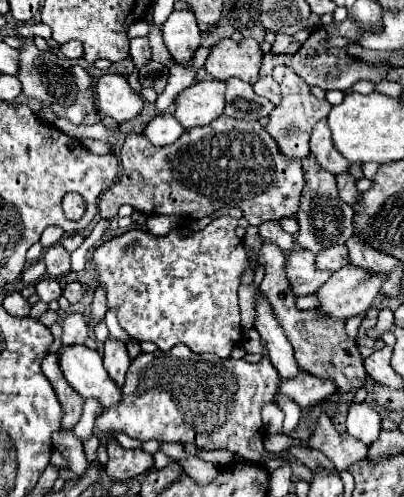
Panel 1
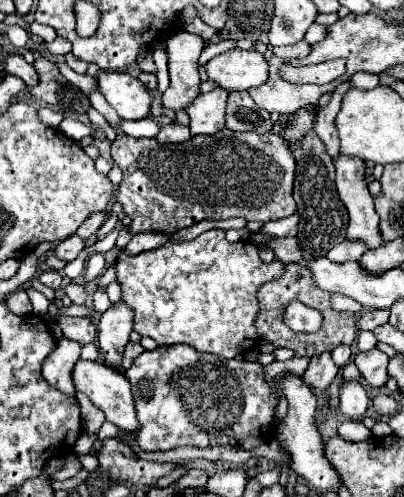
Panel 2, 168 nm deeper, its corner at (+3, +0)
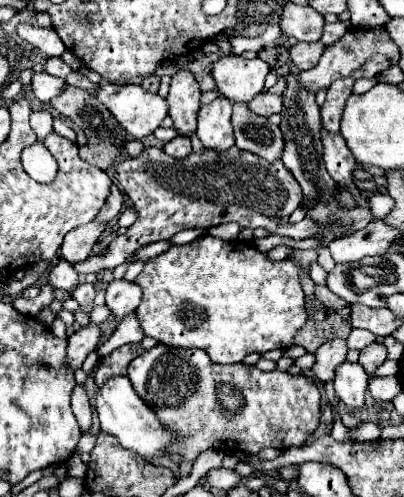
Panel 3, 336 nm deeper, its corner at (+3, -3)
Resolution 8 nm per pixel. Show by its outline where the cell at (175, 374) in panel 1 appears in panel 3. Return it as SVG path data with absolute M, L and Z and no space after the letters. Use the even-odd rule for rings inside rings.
M156 344L146 350L142 356L134 358L128 366L128 378L136 394L160 416L160 422L174 432L176 440L170 448L182 456L180 474L188 476L194 460L204 450L222 450L222 452L248 452L258 454L262 448L300 448L312 440L314 430L320 420L320 392L312 378L298 374L292 376L282 370L262 372L252 364L222 366L214 364L204 350L192 348L172 348Z

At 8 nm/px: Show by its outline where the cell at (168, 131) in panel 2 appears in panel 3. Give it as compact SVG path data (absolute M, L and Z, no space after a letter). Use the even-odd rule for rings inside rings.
M176 136L174 140L170 140L168 144L164 144L164 152L172 158L184 158L184 156L190 156L192 154L192 144L188 138L184 136Z

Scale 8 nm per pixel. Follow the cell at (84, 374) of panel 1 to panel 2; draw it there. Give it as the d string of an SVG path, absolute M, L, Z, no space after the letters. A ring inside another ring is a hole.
M78 359L76 367L72 371L72 379L74 379L76 391L82 391L100 411L104 411L106 421L110 421L116 427L120 427L124 431L130 431L130 433L138 429L138 419L136 419L136 411L134 411L130 383L124 377L124 373L118 373L114 369L108 369L100 361L84 361L84 359Z

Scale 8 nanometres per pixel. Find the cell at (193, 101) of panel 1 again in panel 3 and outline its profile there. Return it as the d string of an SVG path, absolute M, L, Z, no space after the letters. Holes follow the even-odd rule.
M218 96L214 102L200 108L196 136L202 140L204 148L222 152L234 146L230 114L232 114L232 102L226 100L224 96Z

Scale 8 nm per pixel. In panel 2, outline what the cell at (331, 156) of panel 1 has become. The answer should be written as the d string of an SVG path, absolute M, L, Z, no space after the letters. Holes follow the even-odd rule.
M342 83L340 87L336 87L336 91L332 93L330 103L324 109L318 109L316 113L316 123L314 123L314 133L322 139L328 155L334 159L340 155L338 151L338 131L334 127L334 117L340 111L340 101L344 97L344 93L350 89L350 83Z

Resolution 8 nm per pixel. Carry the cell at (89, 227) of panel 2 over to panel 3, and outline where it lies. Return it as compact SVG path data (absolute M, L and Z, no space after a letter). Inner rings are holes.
M112 186L112 192L104 204L104 208L100 210L100 214L96 216L98 222L110 222L112 218L116 218L122 210L122 204L124 204L124 192L118 188L118 186Z

